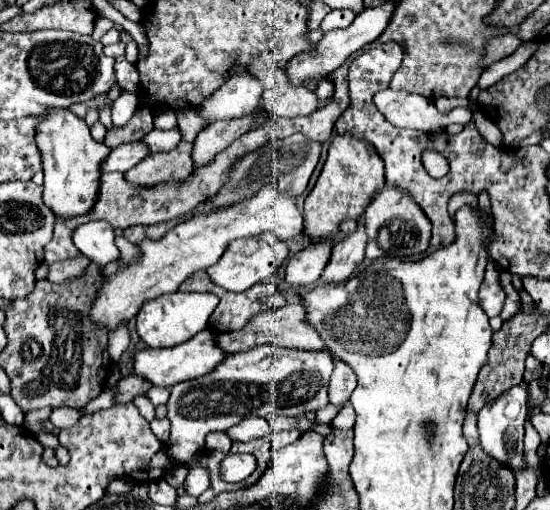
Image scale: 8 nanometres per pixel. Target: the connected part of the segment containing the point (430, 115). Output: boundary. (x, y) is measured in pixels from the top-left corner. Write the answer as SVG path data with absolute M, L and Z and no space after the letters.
M384 89L374 95L378 111L394 123L394 127L410 127L426 133L440 133L450 123L468 125L472 121L472 111L466 107L456 107L450 113L440 113L434 103L406 91Z

